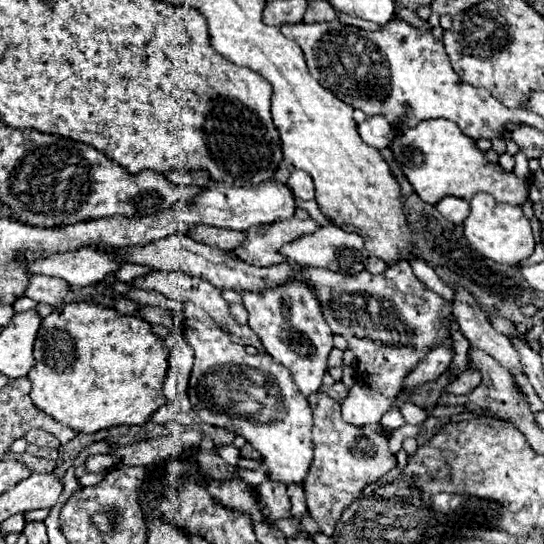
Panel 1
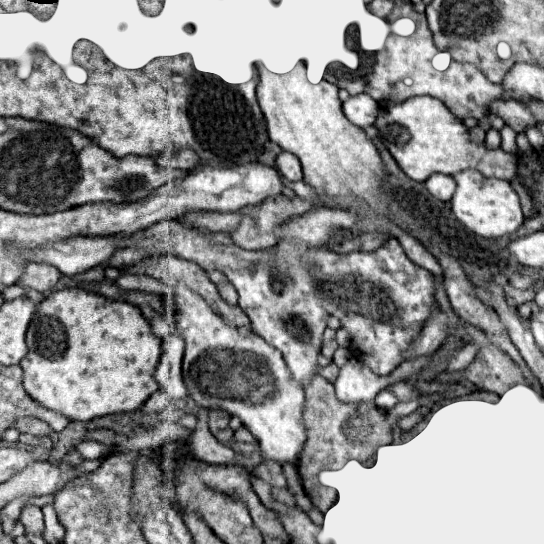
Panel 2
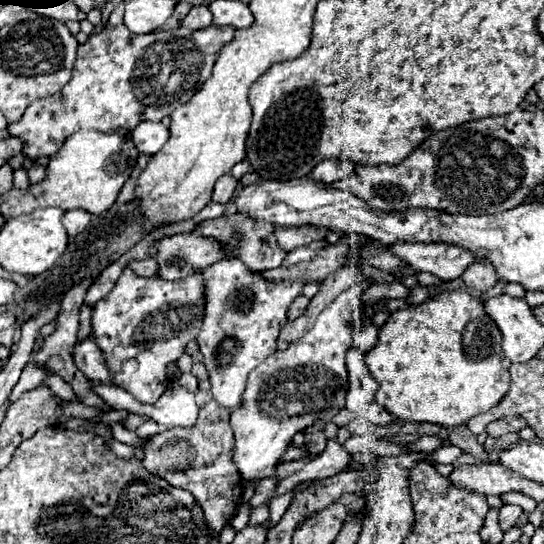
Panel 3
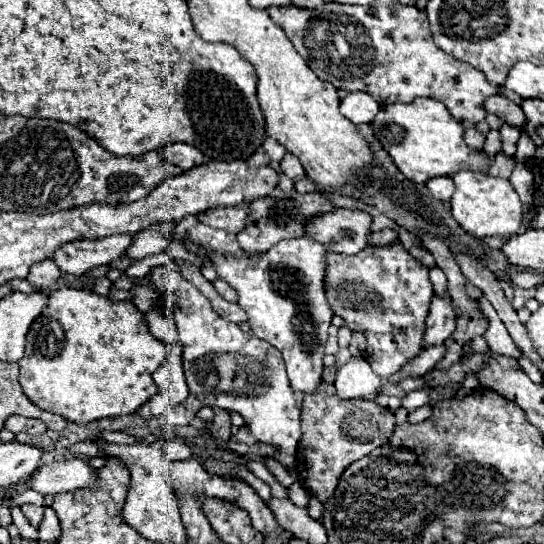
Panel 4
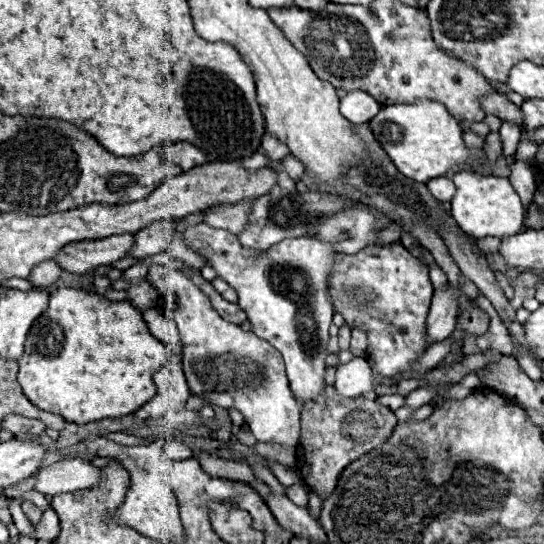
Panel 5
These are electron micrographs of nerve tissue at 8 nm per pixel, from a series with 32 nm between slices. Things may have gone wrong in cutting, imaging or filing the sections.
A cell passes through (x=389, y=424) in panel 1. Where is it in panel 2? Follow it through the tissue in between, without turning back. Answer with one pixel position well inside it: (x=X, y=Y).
(x=386, y=400)

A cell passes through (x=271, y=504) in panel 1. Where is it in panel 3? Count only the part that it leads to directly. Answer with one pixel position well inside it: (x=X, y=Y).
(x=263, y=489)

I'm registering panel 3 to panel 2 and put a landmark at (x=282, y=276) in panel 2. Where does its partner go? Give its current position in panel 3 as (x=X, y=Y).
(x=241, y=297)

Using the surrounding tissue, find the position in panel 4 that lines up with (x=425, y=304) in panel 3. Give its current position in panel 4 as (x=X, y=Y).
(x=99, y=298)

